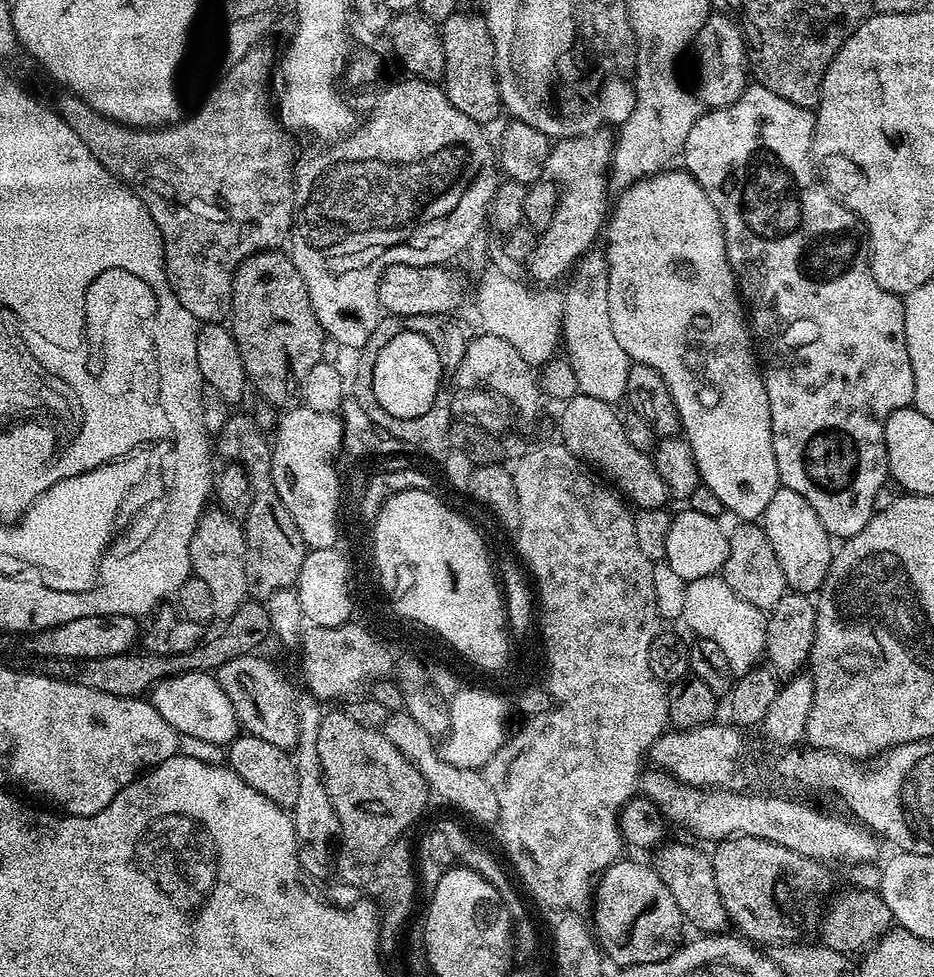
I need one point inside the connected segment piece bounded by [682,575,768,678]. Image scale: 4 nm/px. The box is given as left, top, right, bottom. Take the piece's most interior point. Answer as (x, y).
(713, 611)

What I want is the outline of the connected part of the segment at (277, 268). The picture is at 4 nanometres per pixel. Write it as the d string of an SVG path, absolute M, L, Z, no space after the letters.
M287 251L255 252L236 268L232 279L230 331L238 346L238 354L242 354L242 366L248 375L248 383L264 399L261 401L268 406L291 405L306 374L310 374L310 370L314 370L314 366L321 363L323 356L320 355L324 352L326 337L324 327L314 314L306 282L302 282L302 274L296 269L296 264Z

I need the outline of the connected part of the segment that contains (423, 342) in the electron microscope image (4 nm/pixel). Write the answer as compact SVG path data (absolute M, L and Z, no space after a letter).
M399 330L386 346L383 346L374 362L372 378L374 398L387 413L395 418L417 418L434 408L441 395L440 379L446 373L438 358L438 350L430 346L430 338Z

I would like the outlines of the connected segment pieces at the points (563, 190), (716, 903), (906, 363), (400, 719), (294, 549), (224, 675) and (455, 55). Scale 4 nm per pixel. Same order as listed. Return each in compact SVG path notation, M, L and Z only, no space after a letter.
M601 130L598 132L591 132L590 134L586 134L585 136L571 136L570 138L566 138L565 140L556 140L555 143L551 145L548 149L548 162L546 165L547 175L550 177L553 184L556 185L557 190L559 190L558 194L558 206L554 210L554 218L550 218L550 226L542 233L539 233L536 237L536 245L534 246L534 250L530 254L530 258L526 262L526 268L528 268L528 272L533 276L537 281L535 282L540 286L552 286L557 282L555 280L563 281L565 277L569 275L575 269L578 261L593 247L592 244L596 240L596 235L601 235L601 232L605 229L606 219L610 214L610 198L608 202L608 192L610 193L610 185L608 183L608 168L612 165L612 145L614 143L613 133L608 130Z
M680 842L663 843L658 849L653 867L664 884L670 888L676 904L678 904L683 917L704 934L718 934L729 925L728 914L722 904L721 895L718 894L717 879L714 878L711 857L698 848Z
M753 83L745 88L738 102L701 111L694 126L690 126L690 134L684 143L682 161L684 160L683 167L696 179L698 186L706 190L706 198L714 202L714 210L718 210L718 218L724 227L726 254L732 273L736 276L747 319L750 321L754 347L762 365L766 394L770 398L772 441L780 483L783 487L794 490L794 494L802 494L802 498L806 498L806 502L814 506L814 514L818 514L829 536L846 541L858 534L858 530L862 530L866 522L870 522L874 512L874 494L878 494L878 490L882 490L882 486L889 479L884 423L888 421L890 414L894 414L894 410L907 408L912 404L914 370L910 366L910 354L906 346L903 299L892 292L884 292L882 286L878 286L872 273L866 232L860 217L854 215L845 204L840 203L818 179L818 169L812 158L812 135L815 129L816 113L813 109L794 106L794 102L786 102L786 98L774 94L774 90Z
M407 711L391 713L382 727L384 736L406 755L419 773L426 778L429 791L442 799L454 804L462 811L470 814L480 822L495 823L499 819L498 798L494 795L494 790L487 785L483 773L479 769L454 767L446 762L439 754L433 737L426 734L426 730L414 721Z
M232 414L214 440L215 451L219 455L221 452L225 461L239 464L246 478L250 478L250 514L246 514L242 523L248 551L248 587L256 598L267 598L278 590L293 587L302 570L304 555L310 550L302 538L302 530L298 530L294 518L290 518L290 510L286 510L286 506L282 506L282 498L278 498L272 477L272 445L269 437L263 435L267 436L251 415Z
M260 654L231 658L214 672L218 686L226 690L230 706L238 718L241 729L249 736L257 736L273 746L285 750L295 749L298 742L298 699L296 692L276 673L276 668Z
M458 10L453 16L446 18L439 29L442 50L445 52L442 87L446 98L450 98L450 102L458 106L458 110L462 110L466 118L478 125L488 126L491 120L502 116L502 105L496 85L494 42L490 38L487 19L477 12Z

